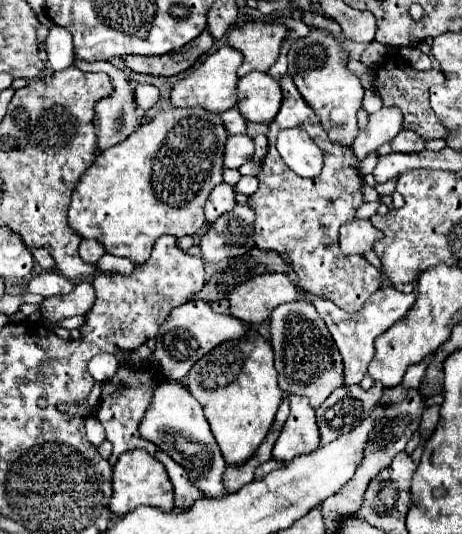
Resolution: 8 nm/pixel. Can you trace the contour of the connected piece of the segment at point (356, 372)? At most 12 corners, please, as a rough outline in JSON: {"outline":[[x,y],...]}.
{"outline":[[384,284],[352,314],[304,294],[330,326],[344,384],[360,384],[376,336],[406,315],[416,293]]}

